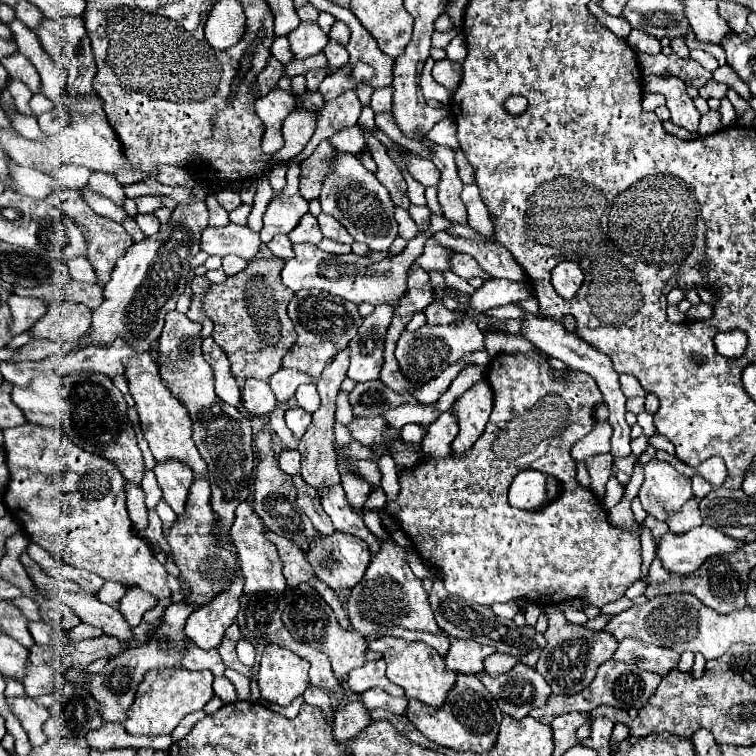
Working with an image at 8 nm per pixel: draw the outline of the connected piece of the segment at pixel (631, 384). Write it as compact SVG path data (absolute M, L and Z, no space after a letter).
M621 375L621 389L625 397L645 397L647 395L633 375Z

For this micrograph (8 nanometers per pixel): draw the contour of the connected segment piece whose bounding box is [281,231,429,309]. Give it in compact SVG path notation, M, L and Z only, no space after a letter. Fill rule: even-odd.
M429 231L419 233L415 239L407 243L403 253L391 259L383 259L383 261L369 261L369 257L359 257L353 253L331 255L331 253L323 253L317 245L299 243L299 245L293 245L295 257L287 261L281 273L281 279L295 293L301 289L321 289L331 295L339 295L355 305L371 303L377 307L381 303L389 303L393 309L397 309L397 301L401 301L401 297L405 297L405 293L409 291L407 289L407 271L411 263L415 261L415 257L423 253L423 243L427 241L427 235Z

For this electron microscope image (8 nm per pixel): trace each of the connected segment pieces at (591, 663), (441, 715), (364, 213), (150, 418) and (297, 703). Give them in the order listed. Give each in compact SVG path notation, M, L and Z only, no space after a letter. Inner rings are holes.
M549 605L543 611L549 617L549 629L545 631L547 647L541 651L541 657L535 665L535 669L537 669L537 673L541 673L545 677L545 681L549 683L549 687L555 695L579 693L581 689L585 689L589 685L589 681L593 681L597 667L613 657L619 643L615 641L613 635L609 635L605 631L591 631L591 629L583 629L577 625L569 625L557 605Z
M457 675L457 683L441 709L433 709L421 701L411 699L409 711L405 715L427 739L435 741L437 745L451 747L455 751L475 751L475 753L487 753L489 747L495 745L499 725L503 719L497 703L493 701L493 695L473 675Z
M339 153L331 159L333 173L325 177L323 191L321 191L321 207L325 213L333 215L355 241L367 243L373 251L387 251L393 239L397 237L397 221L393 217L393 201L389 191L379 183L379 179L369 173L355 155Z
M149 353L133 355L131 359L125 361L125 377L129 381L129 391L135 401L135 409L139 413L143 437L149 443L149 449L157 461L167 461L167 459L179 459L187 463L195 475L203 475L207 471L205 461L201 459L193 439L191 439L191 419L185 407L167 391L159 369L155 361L151 359Z
M299 696L296 699L294 699L289 706L281 707L277 704L271 704L269 708L287 718L293 718L298 715L300 707L303 702L304 702L303 696Z

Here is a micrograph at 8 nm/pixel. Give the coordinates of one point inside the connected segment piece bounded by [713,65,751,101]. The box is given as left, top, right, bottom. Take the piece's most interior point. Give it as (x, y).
(725, 74)

